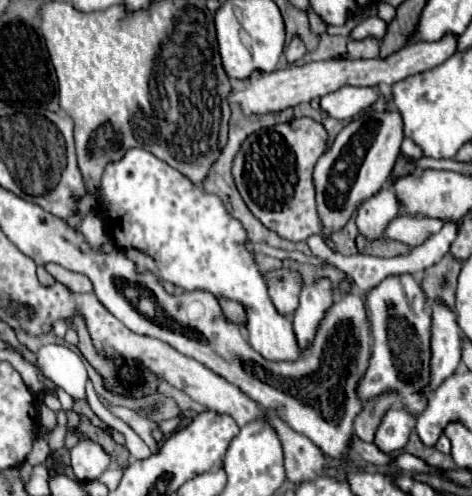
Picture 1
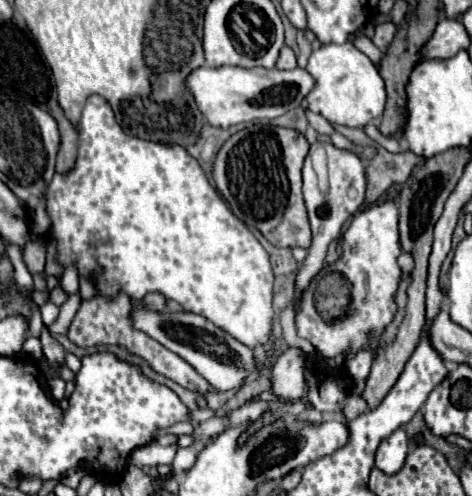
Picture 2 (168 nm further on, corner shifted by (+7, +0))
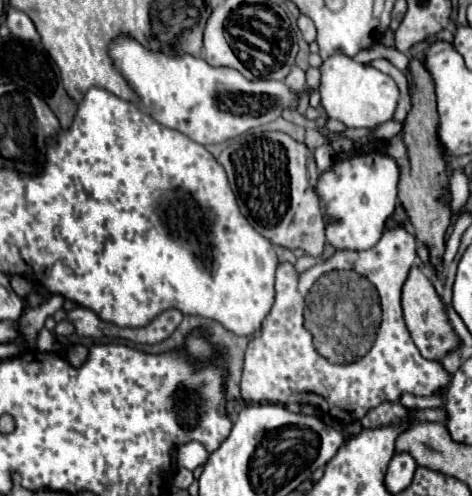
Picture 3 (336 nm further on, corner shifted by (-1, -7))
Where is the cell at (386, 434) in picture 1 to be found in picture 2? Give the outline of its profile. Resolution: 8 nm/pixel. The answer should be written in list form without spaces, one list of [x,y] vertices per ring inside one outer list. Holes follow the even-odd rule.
[[[400,428],[380,442],[380,448],[376,452],[376,468],[382,470],[384,474],[396,474],[404,466],[406,454],[408,454],[408,438],[406,432]]]

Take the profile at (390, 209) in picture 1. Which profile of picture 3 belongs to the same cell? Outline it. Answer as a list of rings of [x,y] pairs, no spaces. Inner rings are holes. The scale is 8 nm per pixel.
[[[402,225],[384,229],[380,241],[366,249],[366,251],[336,251],[328,261],[316,263],[302,275],[296,275],[294,267],[290,263],[280,263],[276,271],[276,303],[270,309],[268,317],[262,323],[260,335],[256,335],[246,349],[246,363],[242,371],[242,399],[246,405],[254,403],[308,403],[318,407],[322,413],[340,419],[342,423],[350,425],[354,421],[360,421],[368,409],[380,405],[382,401],[398,401],[402,393],[412,393],[412,395],[432,395],[436,389],[446,387],[450,377],[442,369],[440,361],[428,361],[420,355],[418,347],[412,343],[410,331],[404,323],[402,311],[400,311],[400,291],[404,287],[404,279],[408,277],[408,271],[412,269],[416,261],[416,241],[414,235],[410,235]],[[338,269],[354,269],[358,275],[366,277],[380,295],[380,305],[382,305],[382,323],[378,329],[378,335],[370,347],[370,351],[360,357],[358,361],[352,363],[330,363],[324,359],[318,349],[314,347],[312,335],[308,335],[308,329],[304,327],[304,295],[308,293],[308,287],[312,287],[320,278],[320,275],[328,271],[338,271]]]

